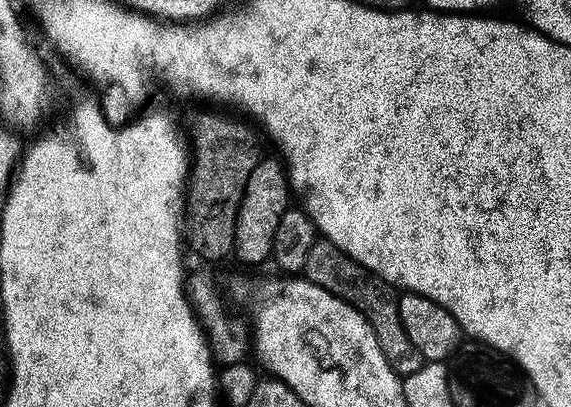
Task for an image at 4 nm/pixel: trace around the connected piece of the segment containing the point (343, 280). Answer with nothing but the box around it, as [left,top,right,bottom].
[304,238,423,377]

